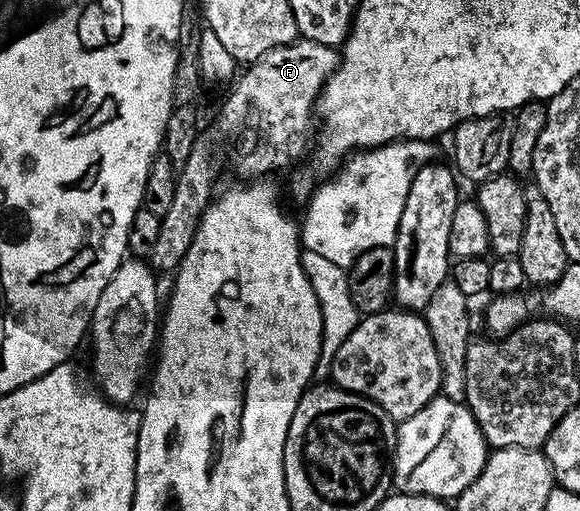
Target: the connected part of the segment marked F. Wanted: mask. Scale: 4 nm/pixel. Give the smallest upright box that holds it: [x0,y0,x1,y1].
[148,37,339,273]

